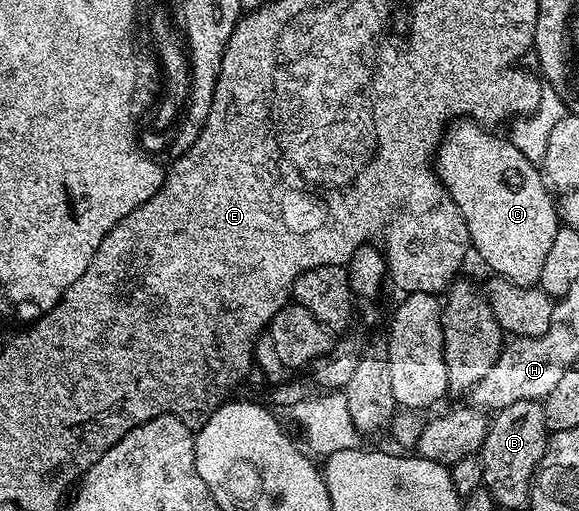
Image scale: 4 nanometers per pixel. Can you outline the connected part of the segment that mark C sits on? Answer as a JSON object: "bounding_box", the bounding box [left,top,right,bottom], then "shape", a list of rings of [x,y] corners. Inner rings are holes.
{"bounding_box":[433,117,561,287],"shape":[[[470,117],[454,120],[443,132],[443,140],[435,151],[433,166],[445,189],[453,197],[457,209],[461,209],[461,217],[465,217],[474,254],[479,254],[484,265],[492,267],[495,270],[492,272],[498,278],[507,279],[518,287],[534,287],[541,277],[541,265],[545,265],[553,237],[557,237],[559,232],[561,215],[556,200],[555,203],[551,200],[552,192],[540,168],[504,136],[502,139],[491,131],[494,130],[476,123]]]}

